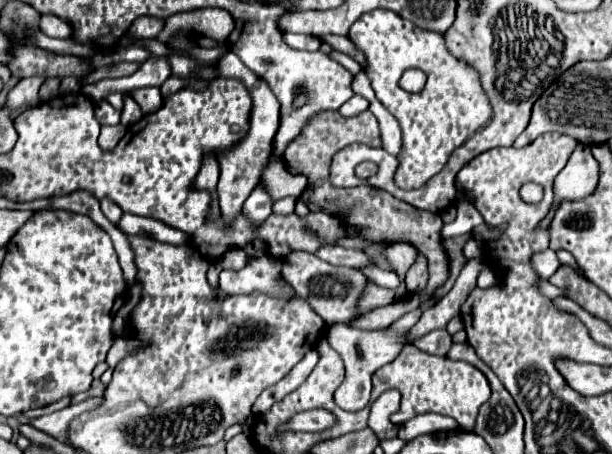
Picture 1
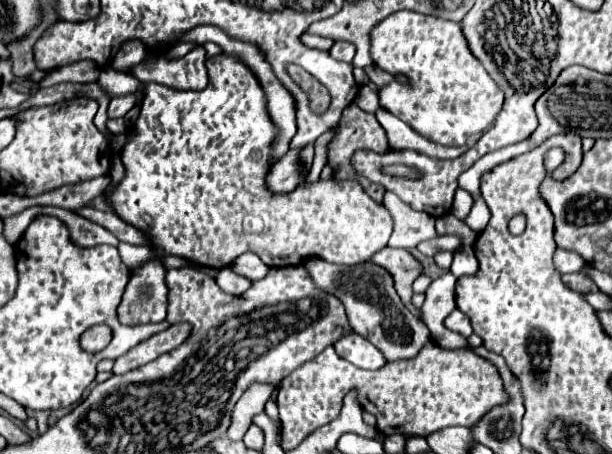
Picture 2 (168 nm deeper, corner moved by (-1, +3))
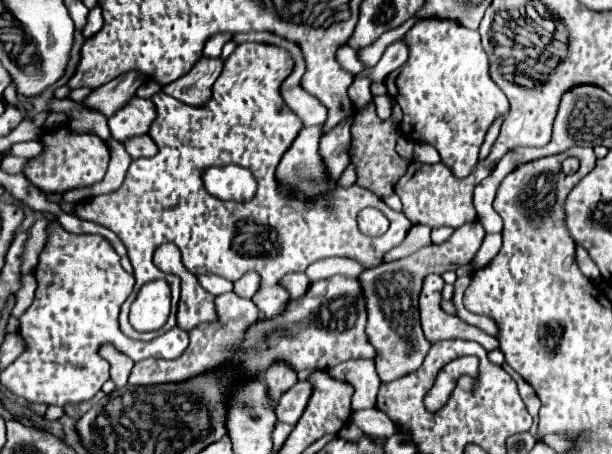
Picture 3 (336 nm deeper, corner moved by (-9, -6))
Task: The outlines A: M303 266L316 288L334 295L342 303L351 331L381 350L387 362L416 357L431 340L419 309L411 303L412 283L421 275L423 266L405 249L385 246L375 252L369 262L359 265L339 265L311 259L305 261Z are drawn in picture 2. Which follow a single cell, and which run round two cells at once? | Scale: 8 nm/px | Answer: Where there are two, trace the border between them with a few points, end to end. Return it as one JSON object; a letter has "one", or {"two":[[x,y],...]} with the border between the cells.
{"A":{"two":[[369,262],[381,266],[391,276],[395,292],[403,304],[409,311],[419,317]]}}

